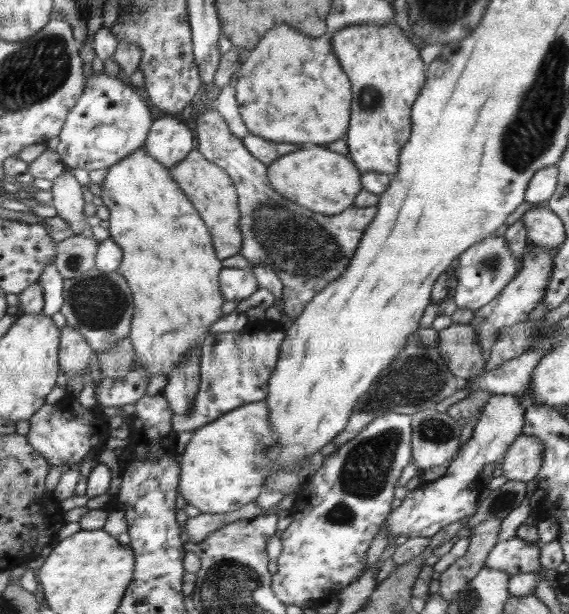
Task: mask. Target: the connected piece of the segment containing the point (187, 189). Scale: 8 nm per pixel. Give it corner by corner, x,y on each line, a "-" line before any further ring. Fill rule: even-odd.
192,150
189,156
168,169
171,179
174,179
184,194
190,198
194,208
198,210
202,220
208,227
213,247
221,260
232,257
240,251
243,240
239,229
240,213
237,191
224,169
214,162
207,161
200,150

